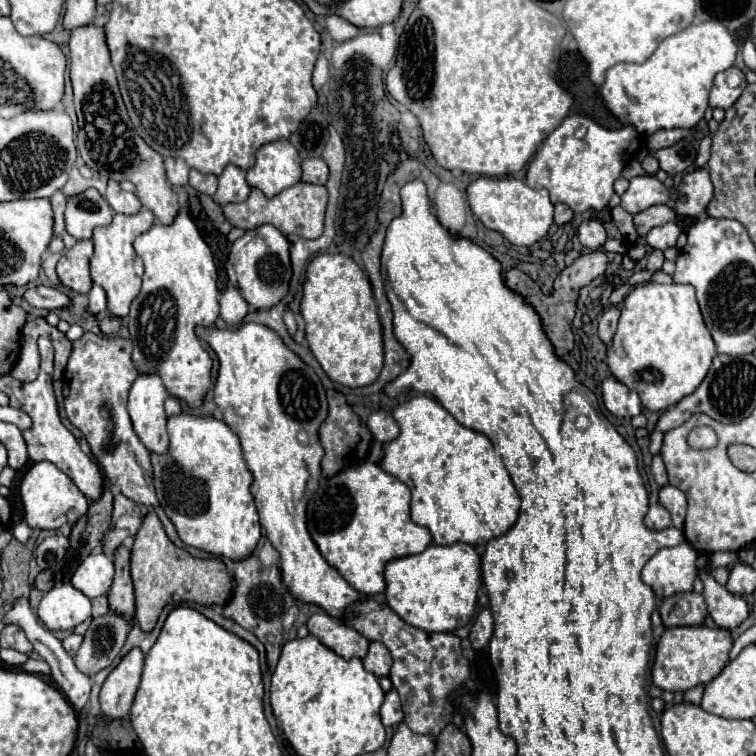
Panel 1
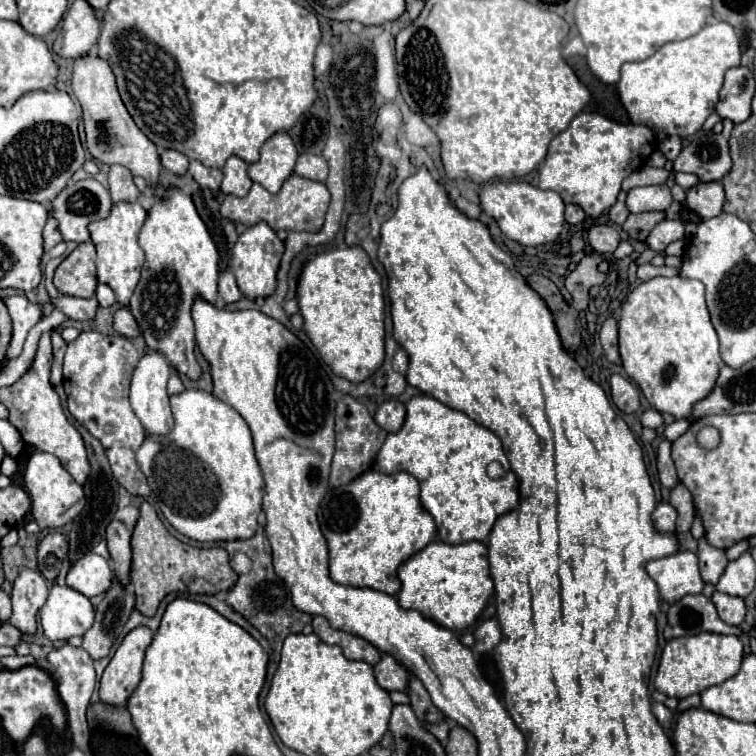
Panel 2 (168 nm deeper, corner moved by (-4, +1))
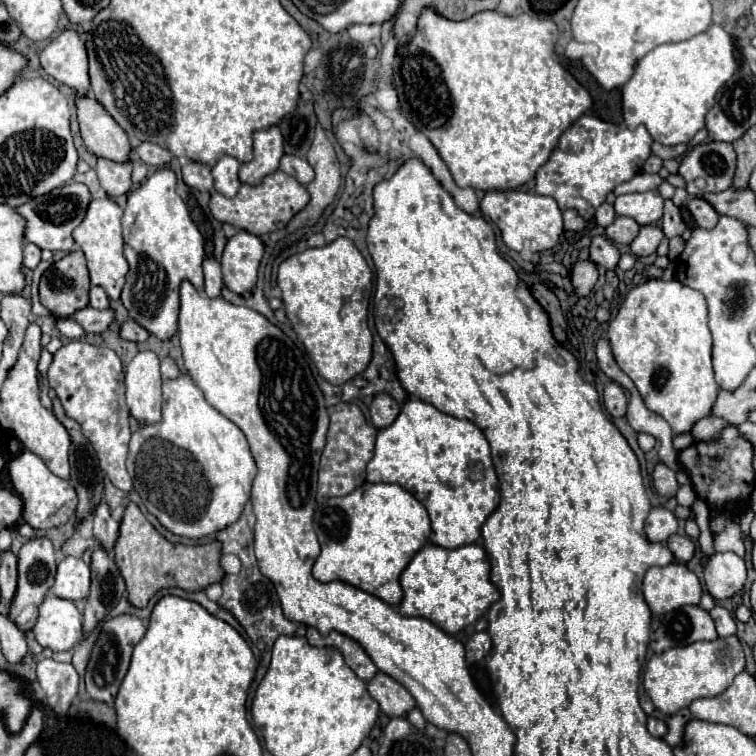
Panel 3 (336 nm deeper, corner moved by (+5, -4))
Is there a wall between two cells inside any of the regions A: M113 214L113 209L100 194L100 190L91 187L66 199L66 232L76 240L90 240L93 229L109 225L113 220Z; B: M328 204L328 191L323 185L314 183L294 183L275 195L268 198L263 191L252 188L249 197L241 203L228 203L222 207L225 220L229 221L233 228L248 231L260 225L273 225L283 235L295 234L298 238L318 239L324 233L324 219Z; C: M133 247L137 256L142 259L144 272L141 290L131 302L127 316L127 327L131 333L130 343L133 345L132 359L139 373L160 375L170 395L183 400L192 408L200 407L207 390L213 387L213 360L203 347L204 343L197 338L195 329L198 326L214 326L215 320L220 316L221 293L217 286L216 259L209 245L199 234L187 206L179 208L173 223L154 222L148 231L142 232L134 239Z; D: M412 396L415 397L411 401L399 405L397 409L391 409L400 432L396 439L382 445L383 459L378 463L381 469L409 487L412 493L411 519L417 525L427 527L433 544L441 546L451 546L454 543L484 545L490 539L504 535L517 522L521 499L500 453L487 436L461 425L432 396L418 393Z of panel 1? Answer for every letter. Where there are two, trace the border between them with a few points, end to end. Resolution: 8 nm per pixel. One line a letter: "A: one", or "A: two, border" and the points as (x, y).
A: one
B: one
C: one
D: one

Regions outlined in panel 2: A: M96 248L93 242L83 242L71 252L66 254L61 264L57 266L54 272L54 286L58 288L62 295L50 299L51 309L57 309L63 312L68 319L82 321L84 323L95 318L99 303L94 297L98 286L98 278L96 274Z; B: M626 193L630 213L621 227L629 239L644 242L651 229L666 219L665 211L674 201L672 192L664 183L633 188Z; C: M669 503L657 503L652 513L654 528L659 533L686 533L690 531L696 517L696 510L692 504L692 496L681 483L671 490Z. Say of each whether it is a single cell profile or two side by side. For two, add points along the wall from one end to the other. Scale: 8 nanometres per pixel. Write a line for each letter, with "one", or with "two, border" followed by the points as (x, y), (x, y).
A: two, border (62, 294), (78, 296), (93, 297)
B: two, border (664, 211), (651, 210), (630, 213)
C: two, border (669, 503), (677, 514), (675, 520), (676, 532)

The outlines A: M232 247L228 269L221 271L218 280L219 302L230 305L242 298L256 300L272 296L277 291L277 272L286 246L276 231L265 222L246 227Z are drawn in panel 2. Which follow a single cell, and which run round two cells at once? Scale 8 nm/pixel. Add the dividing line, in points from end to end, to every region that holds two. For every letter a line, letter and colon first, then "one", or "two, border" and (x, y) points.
A: two, border (227, 270), (234, 276), (236, 285), (243, 297)

